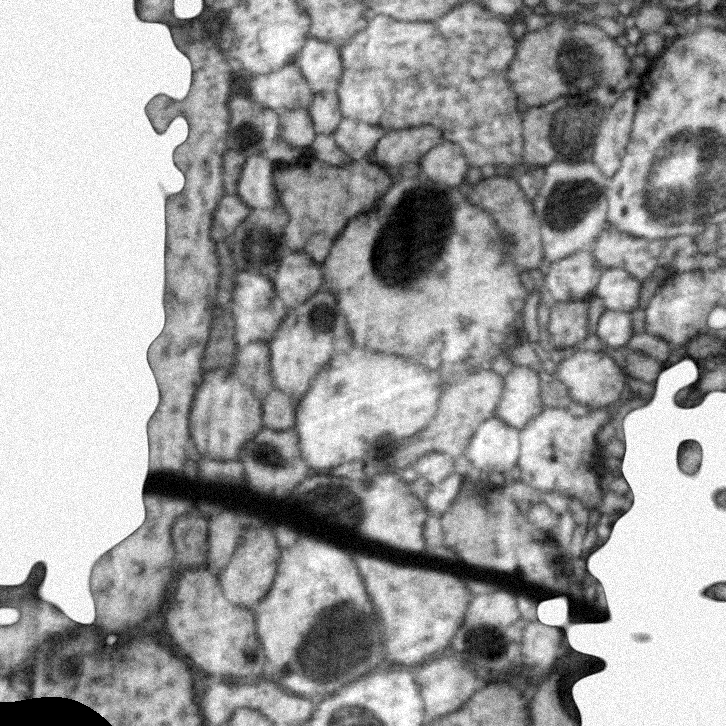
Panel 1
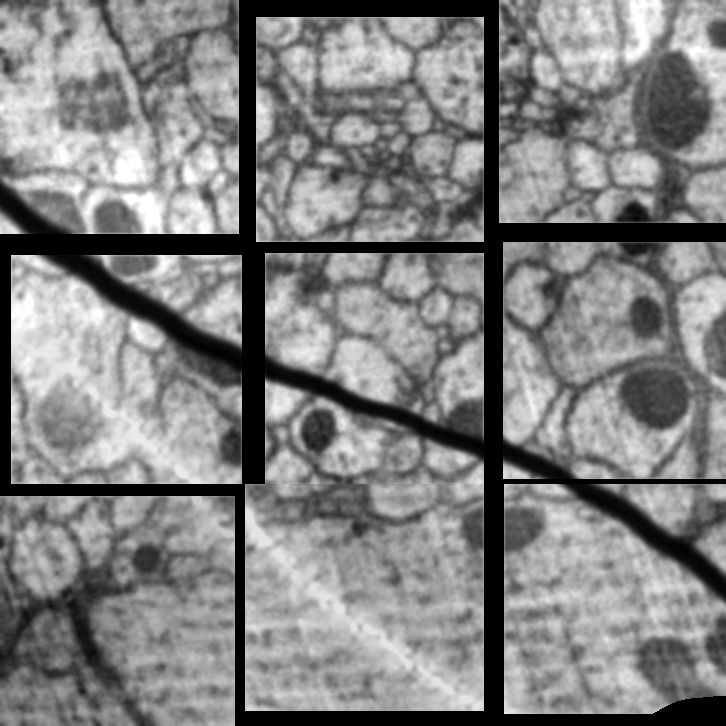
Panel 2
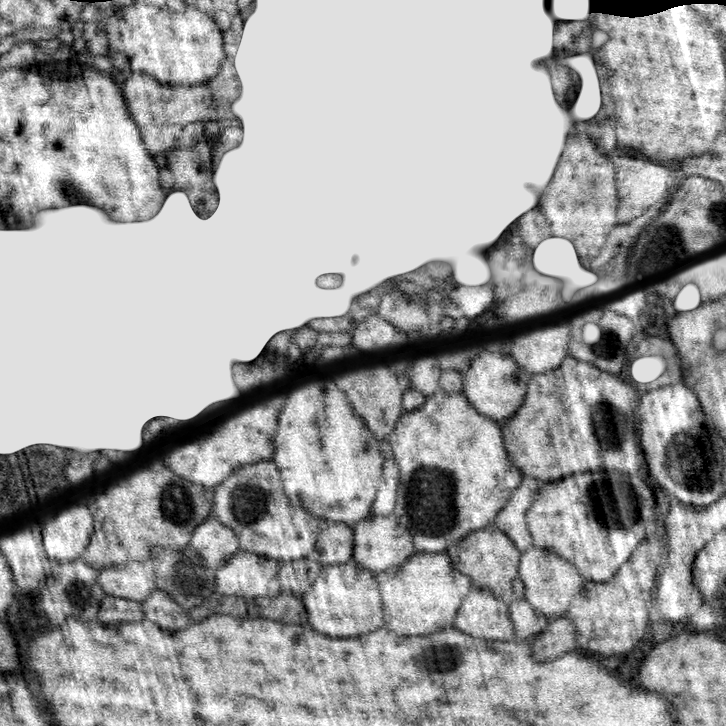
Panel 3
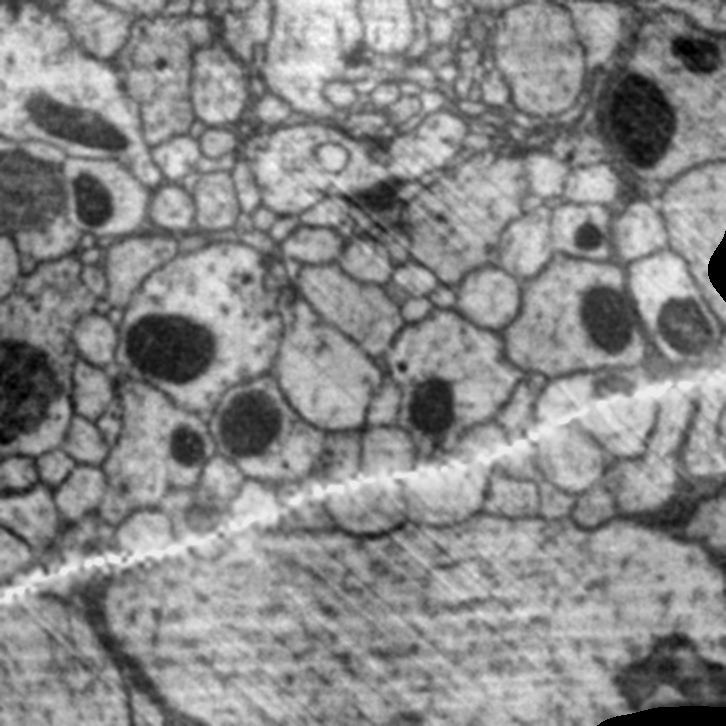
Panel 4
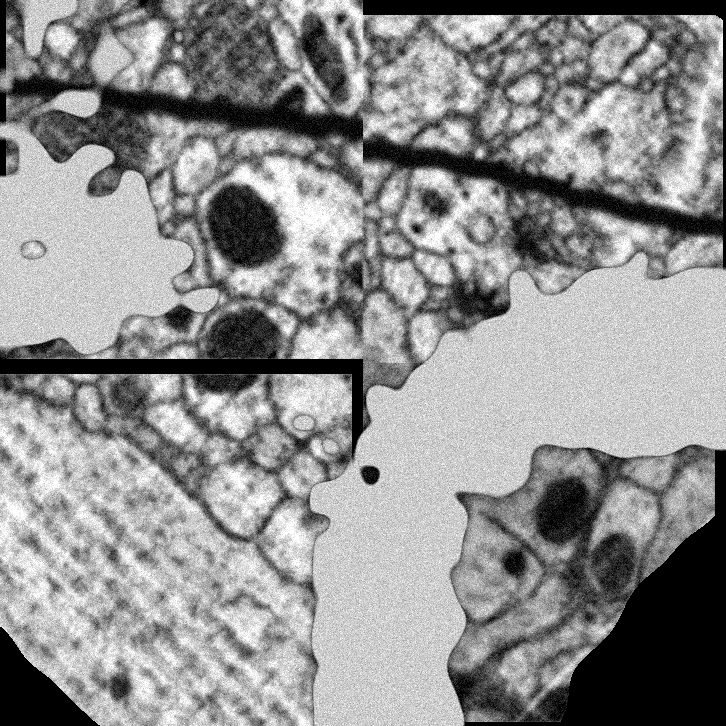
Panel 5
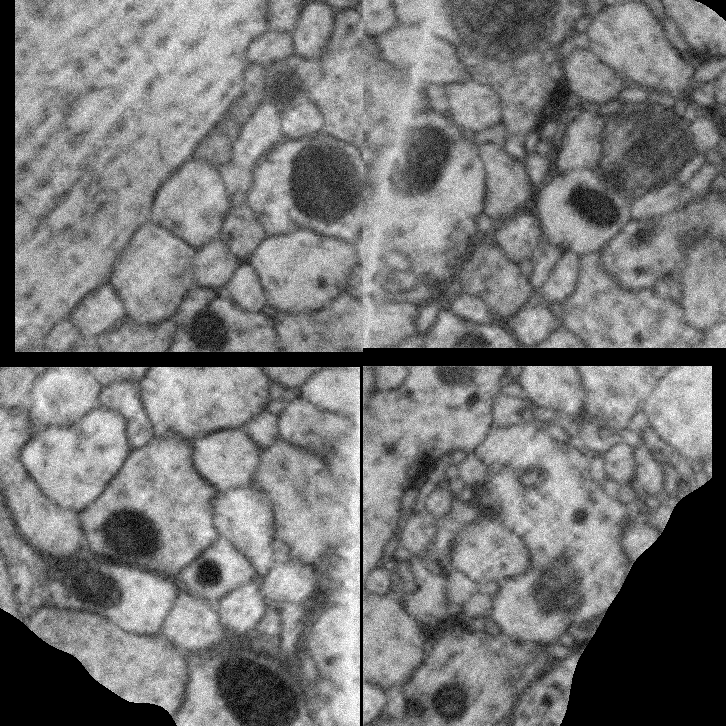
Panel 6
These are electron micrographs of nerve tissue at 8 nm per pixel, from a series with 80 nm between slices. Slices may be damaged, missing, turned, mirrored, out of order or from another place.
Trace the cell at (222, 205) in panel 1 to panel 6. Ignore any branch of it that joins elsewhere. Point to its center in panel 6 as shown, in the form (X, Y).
(272, 47)

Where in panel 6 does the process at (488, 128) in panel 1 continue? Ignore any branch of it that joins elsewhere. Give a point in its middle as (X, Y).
(506, 12)

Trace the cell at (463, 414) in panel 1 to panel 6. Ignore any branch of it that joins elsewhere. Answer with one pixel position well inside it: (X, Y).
(306, 341)

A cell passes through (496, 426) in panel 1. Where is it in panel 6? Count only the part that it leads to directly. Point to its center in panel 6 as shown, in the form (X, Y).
(340, 391)

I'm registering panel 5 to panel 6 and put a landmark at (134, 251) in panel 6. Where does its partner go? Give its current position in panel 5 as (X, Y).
(286, 561)

